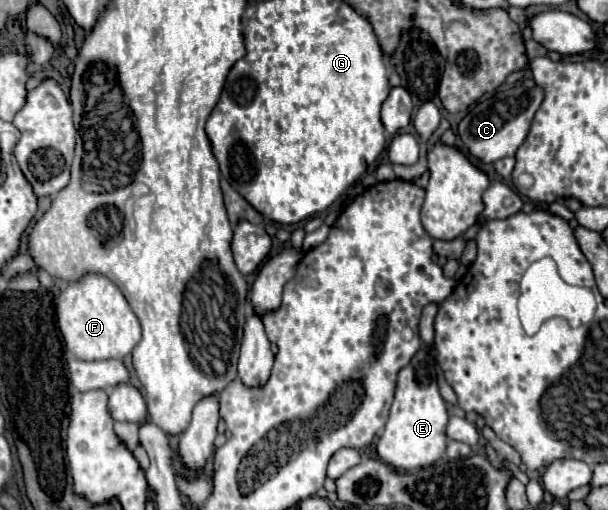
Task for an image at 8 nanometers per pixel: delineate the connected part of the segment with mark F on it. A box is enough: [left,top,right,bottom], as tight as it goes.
[55,273,141,361]

